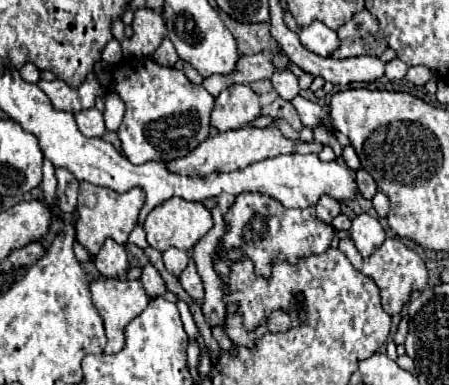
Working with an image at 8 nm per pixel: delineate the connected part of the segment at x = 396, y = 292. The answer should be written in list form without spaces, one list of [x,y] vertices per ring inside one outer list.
[[[349,237],[339,241],[339,251],[345,253],[345,257],[351,261],[351,265],[357,271],[361,271],[363,275],[367,275],[375,281],[375,285],[379,287],[379,293],[381,293],[381,305],[383,305],[385,313],[389,313],[389,315],[401,313],[401,309],[409,301],[411,293],[421,291],[427,285],[425,261],[413,249],[409,249],[399,237],[385,239],[383,245],[371,257],[361,257],[361,253],[357,251],[357,247],[353,245],[353,241]]]

